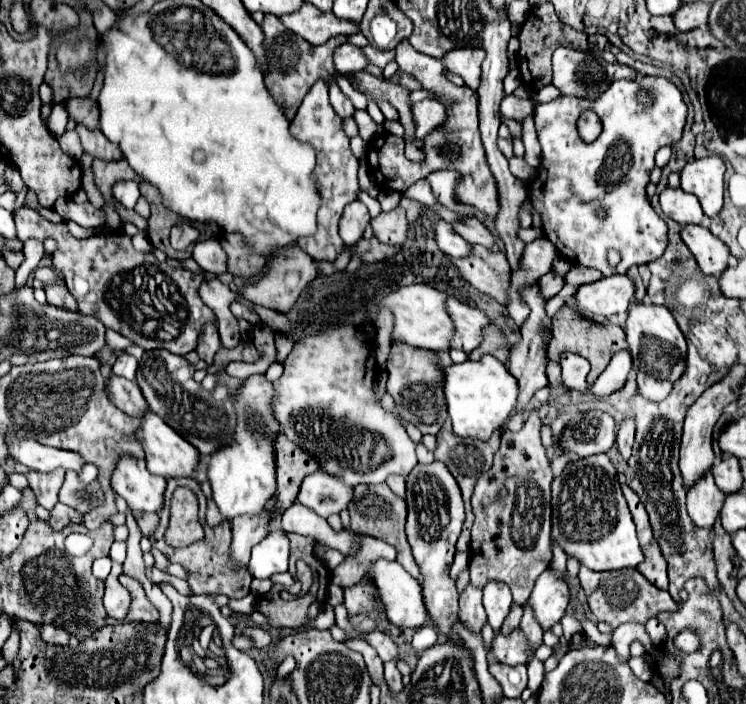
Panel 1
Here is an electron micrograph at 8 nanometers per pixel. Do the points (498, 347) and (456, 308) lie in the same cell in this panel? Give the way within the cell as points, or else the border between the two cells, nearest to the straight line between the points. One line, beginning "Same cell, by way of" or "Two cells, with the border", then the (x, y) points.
Two cells, with the border (468, 354), (480, 346), (481, 340), (484, 338), (485, 328), (491, 324)

